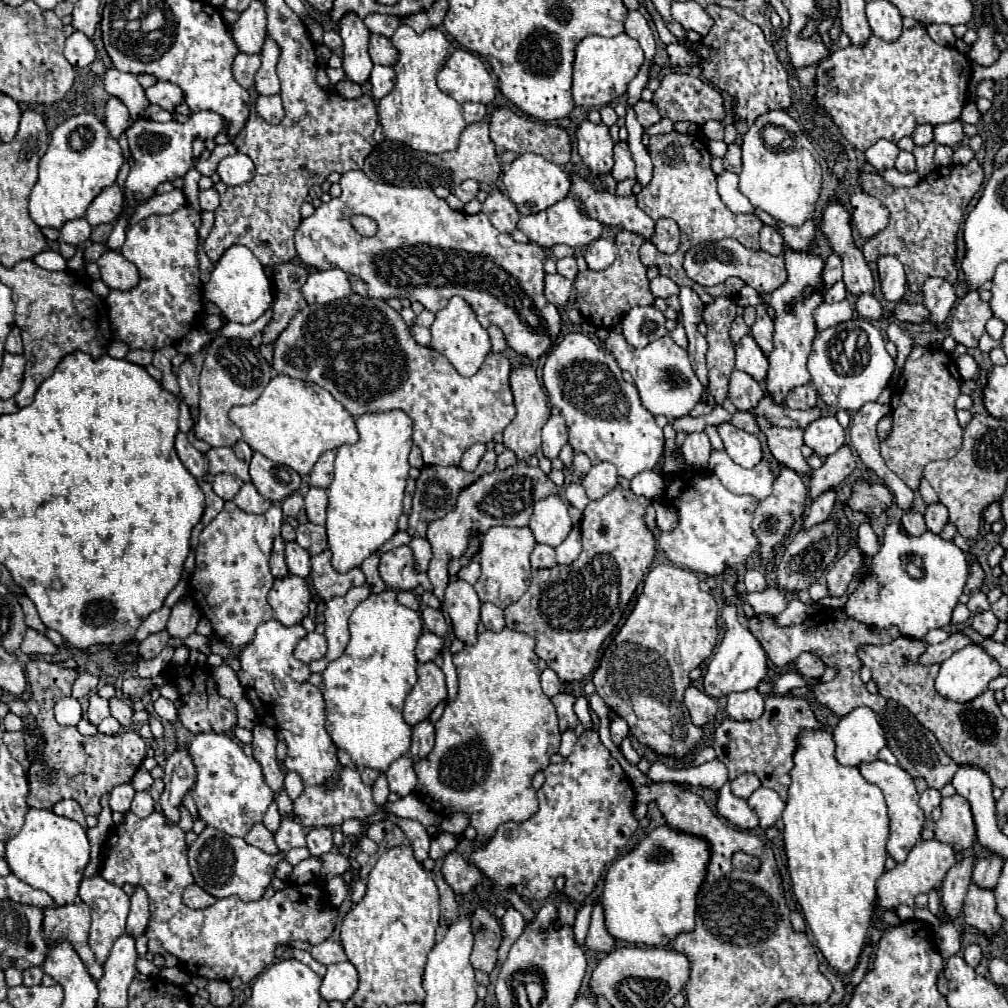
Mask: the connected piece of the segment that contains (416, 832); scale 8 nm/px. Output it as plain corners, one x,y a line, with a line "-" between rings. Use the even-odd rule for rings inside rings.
386,813
386,819
404,831
404,835
408,837
408,841
414,849
414,857
418,861
424,861
428,857
428,847
430,847
430,835
426,833
426,827
414,819
396,817
394,813

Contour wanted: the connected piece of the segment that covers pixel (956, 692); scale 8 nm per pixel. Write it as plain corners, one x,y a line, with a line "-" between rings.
970,643
940,665
936,691
946,699
966,703
986,691
988,683
998,675
998,661
984,647

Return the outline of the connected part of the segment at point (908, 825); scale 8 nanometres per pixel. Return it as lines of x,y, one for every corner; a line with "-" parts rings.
880,759
872,763
862,763
860,773
868,783
878,785
880,791
884,793
888,815
890,815
890,839
886,845
886,851
896,863
902,863
910,853
910,849
918,843
918,827
924,827
924,821
926,821
924,811
918,807
918,793
914,789
914,779
902,767
884,763

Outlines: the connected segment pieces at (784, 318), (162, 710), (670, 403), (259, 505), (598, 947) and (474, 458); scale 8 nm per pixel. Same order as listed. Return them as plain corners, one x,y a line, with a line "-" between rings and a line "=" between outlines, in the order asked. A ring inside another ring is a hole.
784,245
784,261
786,261
786,271
788,271
788,281
772,291
768,295
770,307
776,311
776,321
774,321
774,349
768,355
768,375
766,375
766,395
778,403
786,405
786,395
800,385
810,383
810,373
806,369
806,361
812,353
812,343
816,337
816,321
814,321
814,311
818,305
824,301
824,281
822,281
822,269
824,269
824,259
812,251
794,251
788,245
-
806,289
812,289
810,295
804,295
=
160,697
156,703
154,703
154,711
156,715
162,719
162,721
168,721
168,723
176,723
178,721
178,711
176,711
176,705
164,697
=
610,329
602,341
602,347
614,355
622,371
630,371
630,375
634,377
634,385
640,391
642,405
652,415
664,415
668,419
678,419
678,417
688,415
690,409
702,399
702,385
692,371
686,349
680,349
668,335
652,341
644,349
636,349
628,345
624,337
614,335
614,329
=
250,481
242,485
242,489
238,491
238,495
236,495
232,501
234,501
242,511
246,511
246,513
266,513
266,511
272,507
272,501
264,499
=
596,903
594,911
592,911
592,921
590,921
590,929
586,935
586,947
590,951
598,951
598,953
610,953
614,949
614,937
608,933
608,929
604,927
604,913
602,913
602,905
=
484,443
472,445
472,447
464,453
464,457
462,457
462,461
460,461
460,467
462,467
464,471
474,471
474,469
478,467
478,461
482,459
484,451
486,451
486,445
484,445

